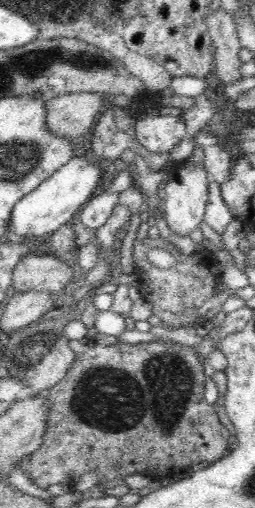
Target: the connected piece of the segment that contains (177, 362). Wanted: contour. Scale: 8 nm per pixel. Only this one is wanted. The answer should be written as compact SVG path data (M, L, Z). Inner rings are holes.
M91 337L80 340L70 340L70 347L76 353L75 361L68 369L68 374L60 380L56 386L49 388L44 392L45 399L49 402L48 418L42 444L36 452L29 455L22 464L20 470L30 478L36 486L46 489L51 484L61 484L71 488L79 480L84 472L92 471L96 473L99 484L108 484L113 478L122 478L135 473L144 474L151 478L162 478L162 476L174 476L178 468L188 468L192 464L198 464L203 460L214 463L221 459L230 450L229 442L233 441L234 434L222 426L222 423L212 416L212 411L208 412L210 406L204 399L204 384L206 384L206 375L204 375L204 363L200 361L194 348L186 345L175 344L172 342L142 342L140 344L126 344L118 341L112 346L98 345Z

